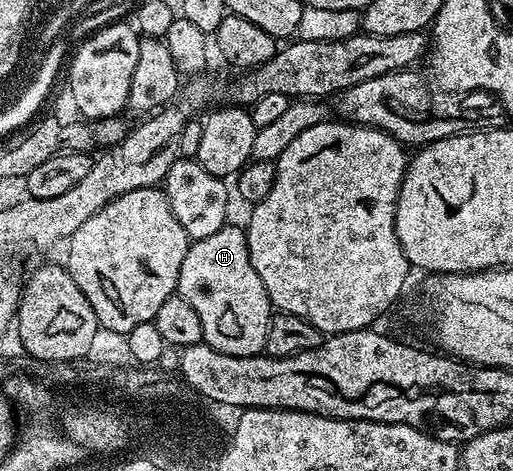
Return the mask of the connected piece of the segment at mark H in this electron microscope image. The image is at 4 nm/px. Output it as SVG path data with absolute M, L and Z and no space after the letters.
M227 224L219 228L211 236L190 241L187 256L183 256L183 268L179 268L179 280L176 293L199 315L203 324L204 345L215 348L227 356L258 357L265 349L269 319L275 313L275 307L267 296L267 288L263 288L263 280L259 280L259 272L251 268L251 256L247 252L247 236L239 225Z

